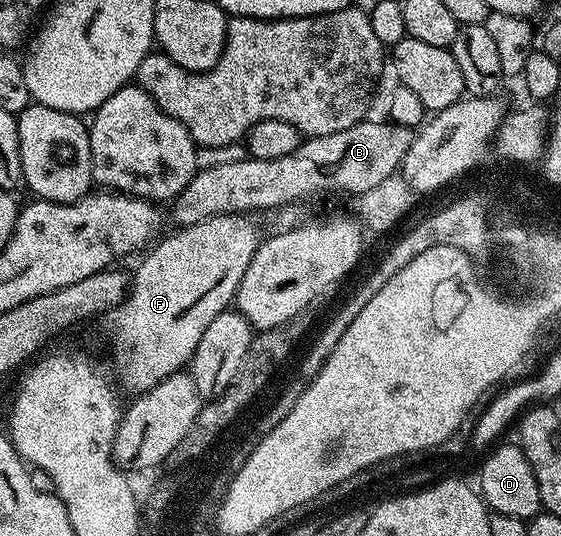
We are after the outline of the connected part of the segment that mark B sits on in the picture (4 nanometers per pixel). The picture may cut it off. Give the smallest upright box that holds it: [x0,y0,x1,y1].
[171,121,413,228]

